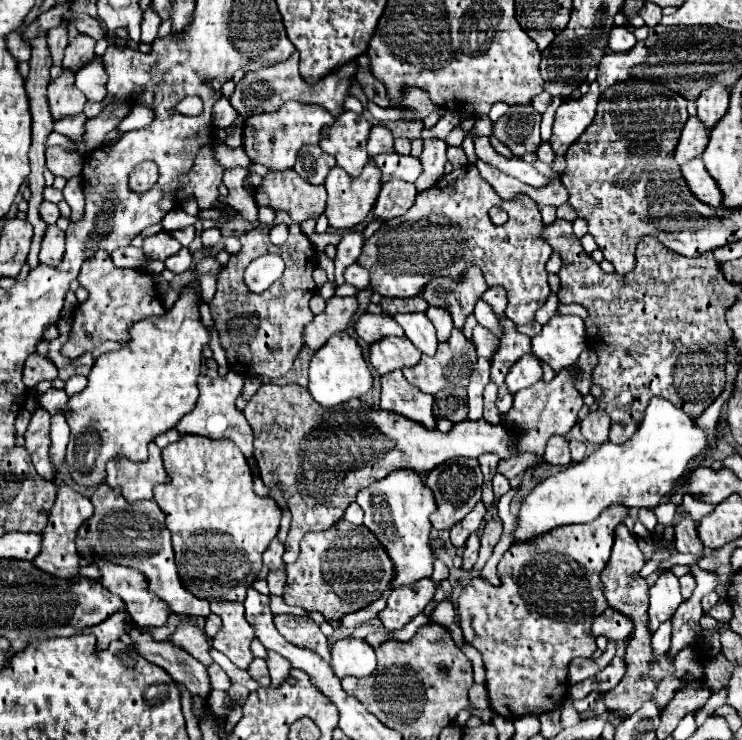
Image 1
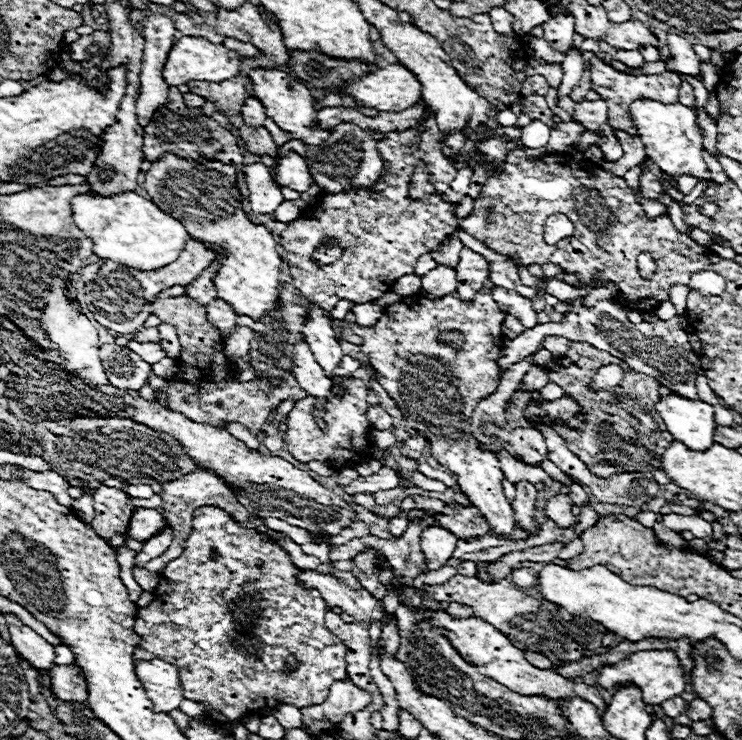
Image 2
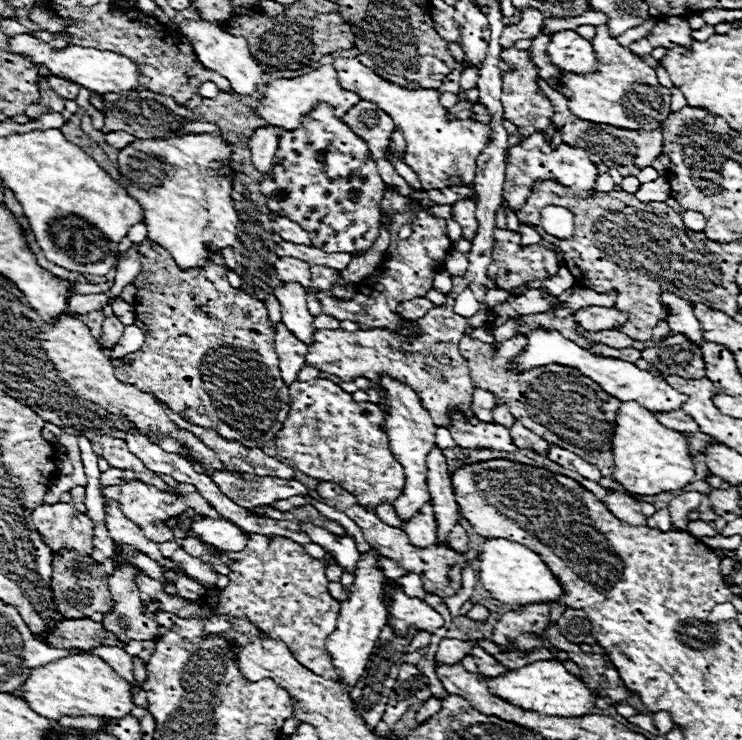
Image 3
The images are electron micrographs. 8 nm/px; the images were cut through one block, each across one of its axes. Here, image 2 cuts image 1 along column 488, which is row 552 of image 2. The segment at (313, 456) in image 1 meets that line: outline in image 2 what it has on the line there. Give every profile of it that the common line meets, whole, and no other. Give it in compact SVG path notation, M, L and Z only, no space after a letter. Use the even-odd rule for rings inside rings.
M438 526L426 528L422 532L420 546L426 556L428 570L438 570L446 564L446 560L452 556L452 552L456 548L456 540L458 538L452 532L446 532L444 528L438 528Z

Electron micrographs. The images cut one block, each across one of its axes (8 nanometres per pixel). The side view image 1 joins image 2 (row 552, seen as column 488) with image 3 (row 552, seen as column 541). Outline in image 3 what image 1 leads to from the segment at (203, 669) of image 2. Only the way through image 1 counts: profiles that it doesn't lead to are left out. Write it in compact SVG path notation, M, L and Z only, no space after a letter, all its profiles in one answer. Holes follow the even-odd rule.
M248 532L248 536L250 536L250 542L246 544L246 548L242 550L242 552L222 552L222 550L218 550L218 554L220 554L220 560L230 568L230 574L228 574L228 586L226 588L220 588L218 590L218 602L216 604L208 604L208 600L200 600L202 604L206 604L206 606L210 606L210 610L212 610L212 616L216 614L216 616L234 616L234 618L248 618L266 638L272 638L272 640L282 640L288 648L290 648L290 652L292 652L292 656L300 662L300 664L308 664L308 668L310 670L320 676L323 676L326 679L332 679L334 682L338 682L340 680L340 676L338 676L338 672L336 672L336 668L334 668L334 664L332 664L332 658L330 658L330 654L328 654L328 650L326 650L326 640L328 640L328 636L336 630L336 620L338 620L338 610L340 610L340 602L338 600L334 600L330 594L328 594L328 578L326 578L326 564L324 564L324 560L316 560L316 558L312 558L312 556L308 556L306 554L306 550L304 550L304 546L302 544L298 544L298 542L294 542L294 540L290 540L290 538L284 538L284 536L264 536L264 534L256 534L256 532Z

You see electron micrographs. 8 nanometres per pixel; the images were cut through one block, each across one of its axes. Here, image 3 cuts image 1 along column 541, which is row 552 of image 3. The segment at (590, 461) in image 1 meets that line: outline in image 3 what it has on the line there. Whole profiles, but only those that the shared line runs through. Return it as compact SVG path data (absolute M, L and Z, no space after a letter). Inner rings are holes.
M490 538L484 544L478 578L482 586L492 592L492 596L506 604L526 606L526 604L544 604L544 602L558 602L564 594L558 578L550 572L546 562L532 552L530 548L504 540L504 538Z

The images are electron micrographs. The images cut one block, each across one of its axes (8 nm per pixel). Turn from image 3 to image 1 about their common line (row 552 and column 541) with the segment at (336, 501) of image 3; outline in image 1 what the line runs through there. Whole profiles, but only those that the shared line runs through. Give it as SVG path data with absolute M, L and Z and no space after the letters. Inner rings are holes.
M574 368L562 370L560 374L554 376L552 382L536 382L536 386L518 390L514 394L514 404L512 410L502 414L502 422L508 430L514 432L514 442L512 442L512 452L514 454L536 454L538 458L544 456L544 448L550 436L554 434L568 434L576 420L578 420L578 410L582 408L582 394L574 388Z

